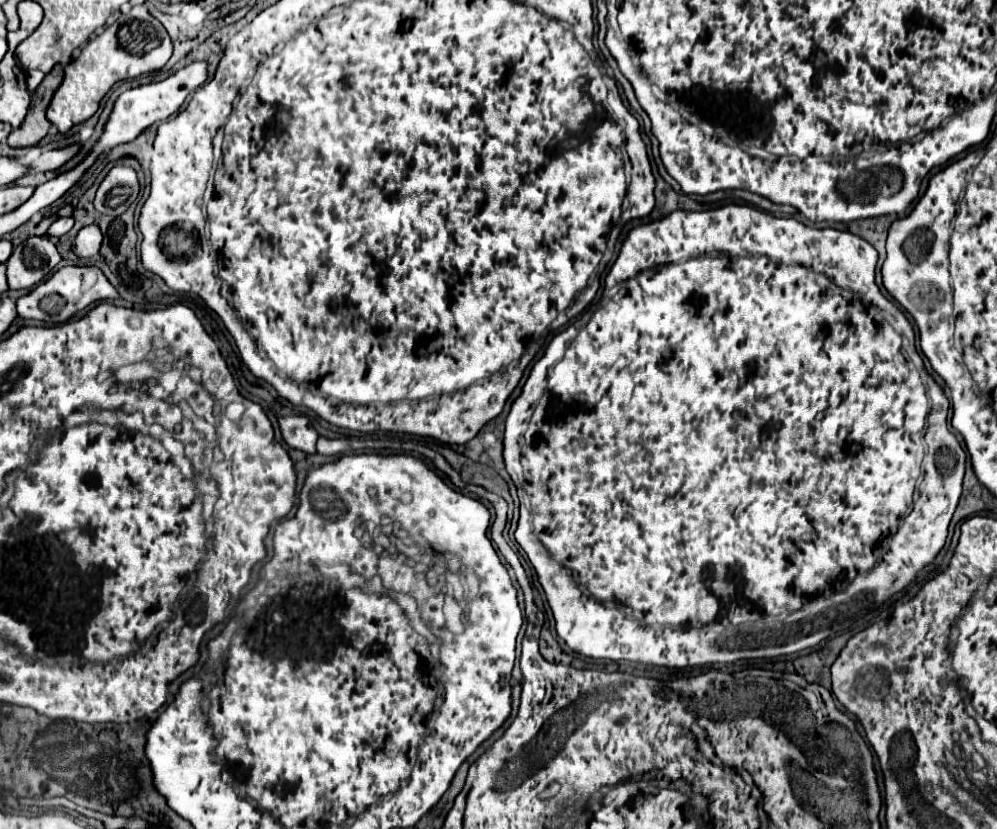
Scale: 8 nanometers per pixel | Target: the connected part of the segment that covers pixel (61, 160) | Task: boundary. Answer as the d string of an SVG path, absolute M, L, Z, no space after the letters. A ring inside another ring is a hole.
M74 142L74 144L66 146L66 148L48 150L48 152L44 152L36 162L32 162L32 164L30 164L30 168L32 168L34 172L58 170L58 168L60 168L60 166L64 166L72 156L76 156L76 154L78 154L80 146L82 146L82 142Z

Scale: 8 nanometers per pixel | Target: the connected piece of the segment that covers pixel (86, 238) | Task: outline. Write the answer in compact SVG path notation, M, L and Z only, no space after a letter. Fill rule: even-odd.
M86 226L78 232L76 240L74 240L74 254L80 258L90 258L96 256L100 250L100 242L102 242L102 232L98 226Z

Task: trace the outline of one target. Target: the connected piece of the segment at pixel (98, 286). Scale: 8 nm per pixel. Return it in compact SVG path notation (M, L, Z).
M64 266L58 272L54 272L46 282L38 284L32 292L16 300L16 310L20 318L26 320L42 320L50 324L62 324L70 320L76 312L88 308L94 302L100 300L114 300L118 298L118 292L114 286L106 280L100 268L96 266Z

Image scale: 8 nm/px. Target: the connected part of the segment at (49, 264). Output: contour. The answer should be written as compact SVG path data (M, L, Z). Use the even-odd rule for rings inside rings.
M28 238L14 246L12 256L6 262L6 278L12 290L32 288L44 280L52 268L60 262L56 246L48 238Z

